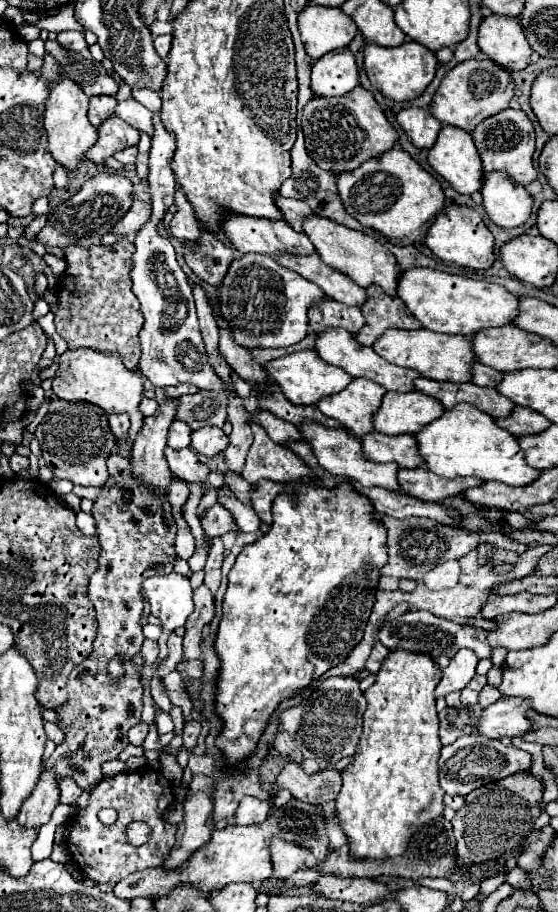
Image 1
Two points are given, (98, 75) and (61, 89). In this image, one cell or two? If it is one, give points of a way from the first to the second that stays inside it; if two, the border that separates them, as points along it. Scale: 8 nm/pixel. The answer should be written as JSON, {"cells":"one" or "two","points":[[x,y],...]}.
{"cells":"two","points":[[60,74],[62,76],[65,76],[66,78],[72,79],[72,82],[75,82],[84,91],[85,97],[90,98]]}

